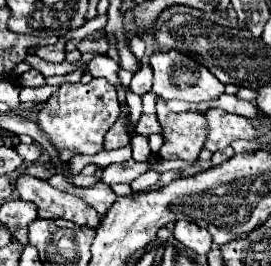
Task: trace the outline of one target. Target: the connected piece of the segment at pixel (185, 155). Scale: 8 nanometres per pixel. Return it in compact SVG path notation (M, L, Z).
M157 99L157 119L161 123L165 143L159 149L161 159L183 159L197 161L205 143L207 123L197 111L171 113L163 99Z

